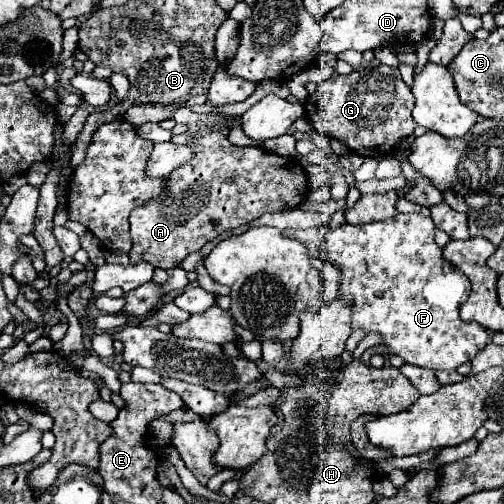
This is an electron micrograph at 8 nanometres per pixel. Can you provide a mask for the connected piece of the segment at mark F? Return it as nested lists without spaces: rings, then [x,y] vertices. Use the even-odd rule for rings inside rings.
[[[396,214],[394,218],[386,218],[382,222],[372,222],[372,224],[364,224],[364,226],[352,226],[352,224],[344,224],[336,230],[328,230],[326,238],[320,244],[320,252],[326,256],[326,262],[332,262],[338,270],[340,270],[340,280],[338,280],[338,296],[348,300],[348,304],[352,306],[352,320],[350,326],[352,330],[366,330],[366,332],[378,332],[382,334],[382,346],[388,348],[388,352],[382,352],[382,358],[390,358],[390,356],[400,356],[406,364],[414,364],[420,368],[430,368],[430,370],[454,370],[464,362],[470,362],[486,344],[488,344],[488,330],[484,326],[478,326],[476,322],[464,322],[458,316],[460,306],[466,302],[466,296],[470,294],[470,280],[466,274],[458,272],[444,256],[442,256],[442,248],[438,248],[438,244],[434,242],[434,222],[422,214]]]

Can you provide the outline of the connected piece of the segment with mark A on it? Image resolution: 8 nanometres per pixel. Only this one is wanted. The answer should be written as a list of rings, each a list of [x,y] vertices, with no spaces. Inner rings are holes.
[[[198,114],[198,120],[188,120],[186,126],[188,134],[198,134],[188,142],[194,148],[194,156],[166,178],[162,196],[138,206],[130,214],[130,234],[134,240],[128,254],[130,264],[150,262],[156,268],[174,268],[222,232],[250,224],[266,212],[292,210],[308,196],[308,174],[298,158],[278,156],[256,146],[234,146],[228,142],[228,136],[210,130],[218,126],[232,128],[228,116]]]

